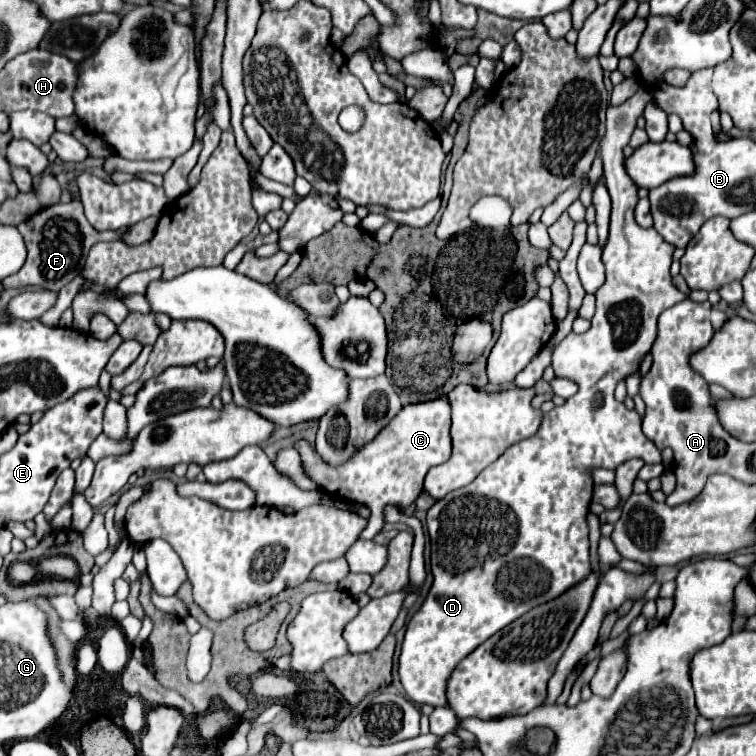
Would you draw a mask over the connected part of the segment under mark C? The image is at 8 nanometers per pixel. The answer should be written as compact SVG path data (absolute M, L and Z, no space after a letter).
M448 397L436 401L424 401L420 405L406 405L400 413L388 421L388 425L368 443L358 449L344 465L328 465L306 439L298 439L294 449L300 453L304 473L326 493L344 501L366 505L372 515L362 531L362 539L372 539L384 527L384 507L394 505L398 509L410 507L422 493L422 481L430 467L448 461L452 451L450 441L450 403Z

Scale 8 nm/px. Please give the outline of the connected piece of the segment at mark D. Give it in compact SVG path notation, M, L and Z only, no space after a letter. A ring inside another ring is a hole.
M638 87L638 91L626 99L622 105L610 105L608 111L606 111L606 135L600 143L600 155L602 155L602 161L604 161L604 185L610 193L610 199L612 199L612 213L610 213L610 235L608 235L608 241L602 249L602 263L606 267L606 283L600 287L600 291L596 291L596 315L592 317L592 325L586 333L568 333L562 343L554 349L554 355L552 355L552 367L556 371L556 377L568 377L572 381L578 383L578 393L574 397L570 397L562 407L554 407L550 413L544 415L544 421L538 429L536 435L532 435L530 439L524 439L516 445L512 445L506 453L502 453L490 467L486 467L470 485L466 487L460 487L456 491L450 491L446 493L442 499L438 499L430 509L428 509L428 533L430 533L430 543L432 543L432 575L434 575L434 583L422 603L422 607L412 615L412 619L408 621L406 625L406 633L404 633L404 641L402 641L402 651L400 651L400 657L398 657L398 675L400 675L400 683L406 691L406 695L424 705L432 705L432 707L440 707L440 705L446 705L446 695L444 695L444 687L446 687L446 679L450 677L450 673L454 671L454 667L468 655L472 653L480 643L484 643L488 637L492 637L496 631L500 631L502 627L506 627L508 623L516 621L518 617L522 617L524 613L528 613L530 609L534 609L536 605L542 605L542 603L548 603L552 601L552 591L556 589L556 593L566 593L572 585L578 585L580 581L584 581L584 577L588 577L590 569L580 569L580 577L576 577L576 561L568 561L566 557L566 551L588 551L588 511L590 511L590 499L592 499L592 469L598 469L598 467L606 467L606 469L616 469L620 463L628 461L628 459L644 459L646 463L660 463L662 457L660 457L660 451L658 447L642 433L640 429L640 415L636 411L630 411L624 407L624 403L616 401L614 399L614 387L618 381L626 379L626 375L634 373L640 369L640 361L642 357L650 351L654 339L656 339L656 331L658 331L658 317L662 311L666 311L668 307L680 303L686 299L686 295L682 295L674 285L672 285L672 277L670 277L670 265L672 265L672 253L674 253L674 245L670 245L668 241L664 241L656 229L642 229L640 225L636 225L634 221L634 207L638 203L638 197L636 197L636 185L632 183L632 179L628 177L628 173L624 171L624 155L622 155L622 147L628 145L630 141L630 135L632 131L636 129L636 119L642 115L642 87ZM460 565L474 565L474 567L468 567L466 571L460 573Z

